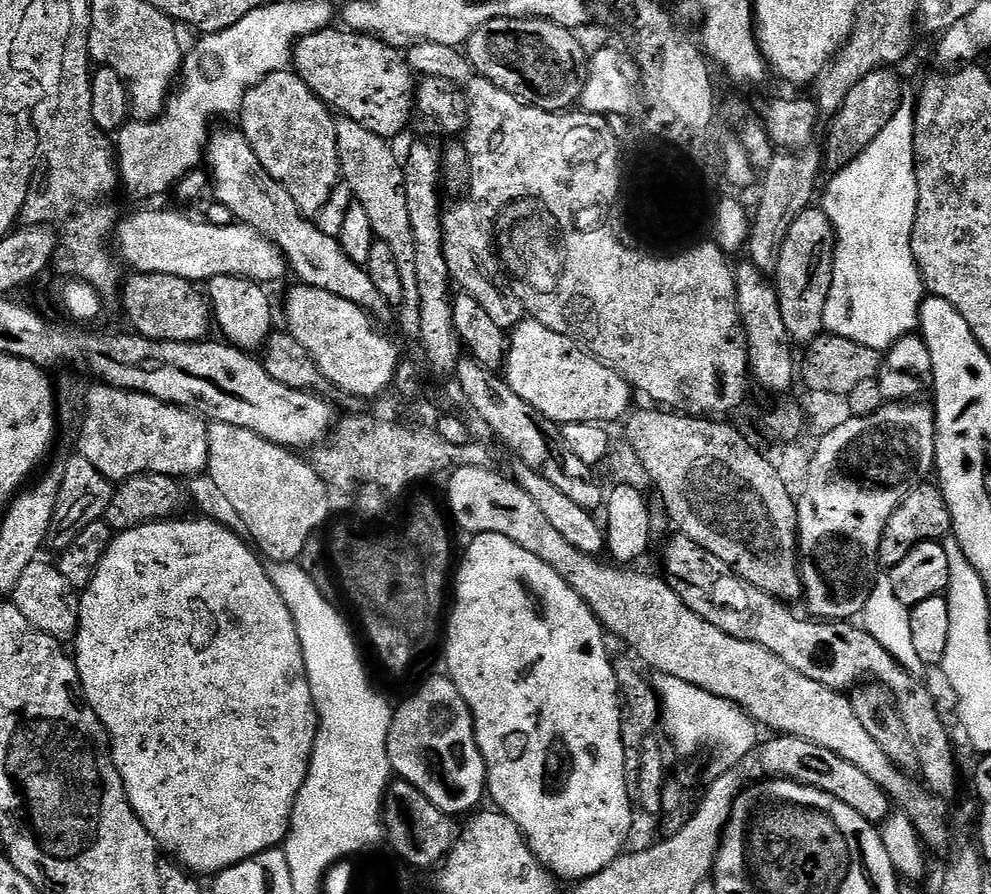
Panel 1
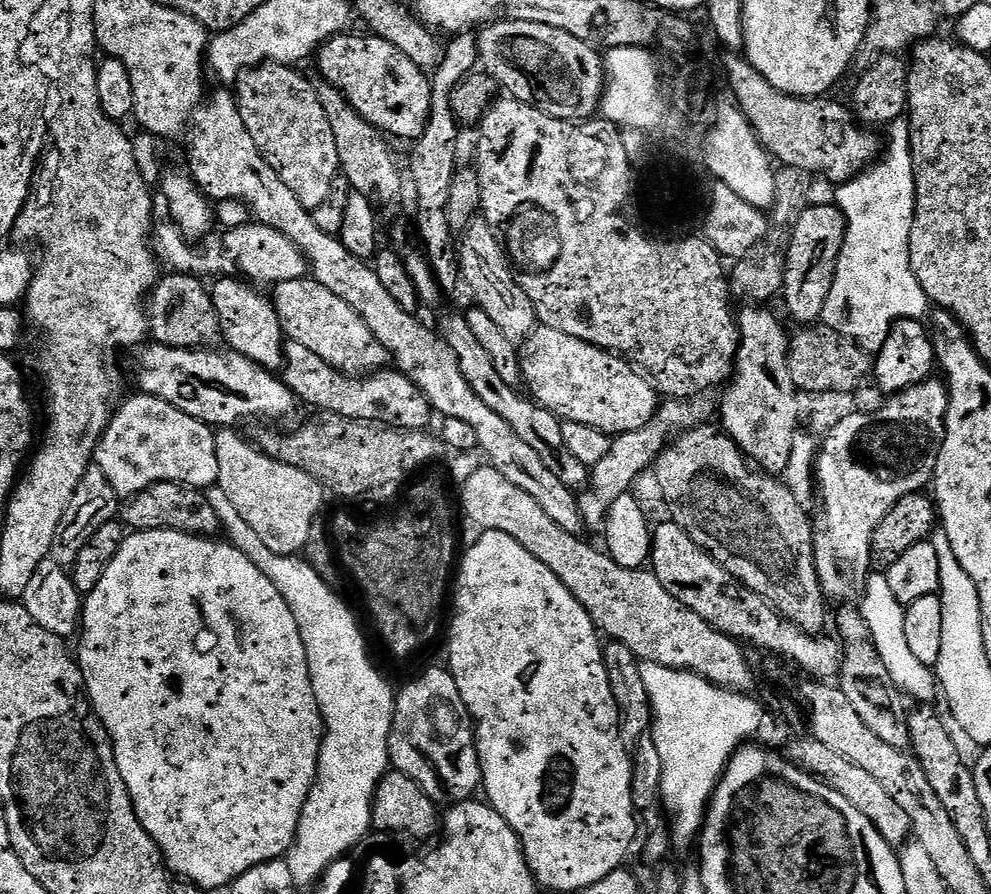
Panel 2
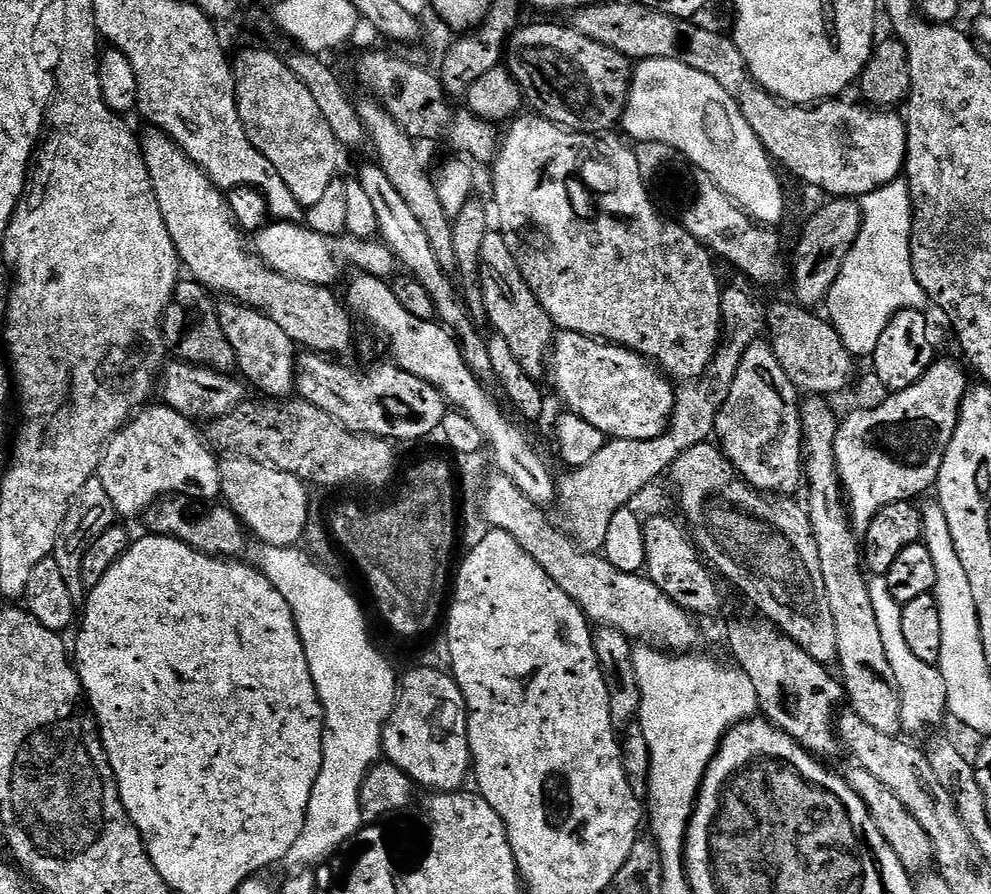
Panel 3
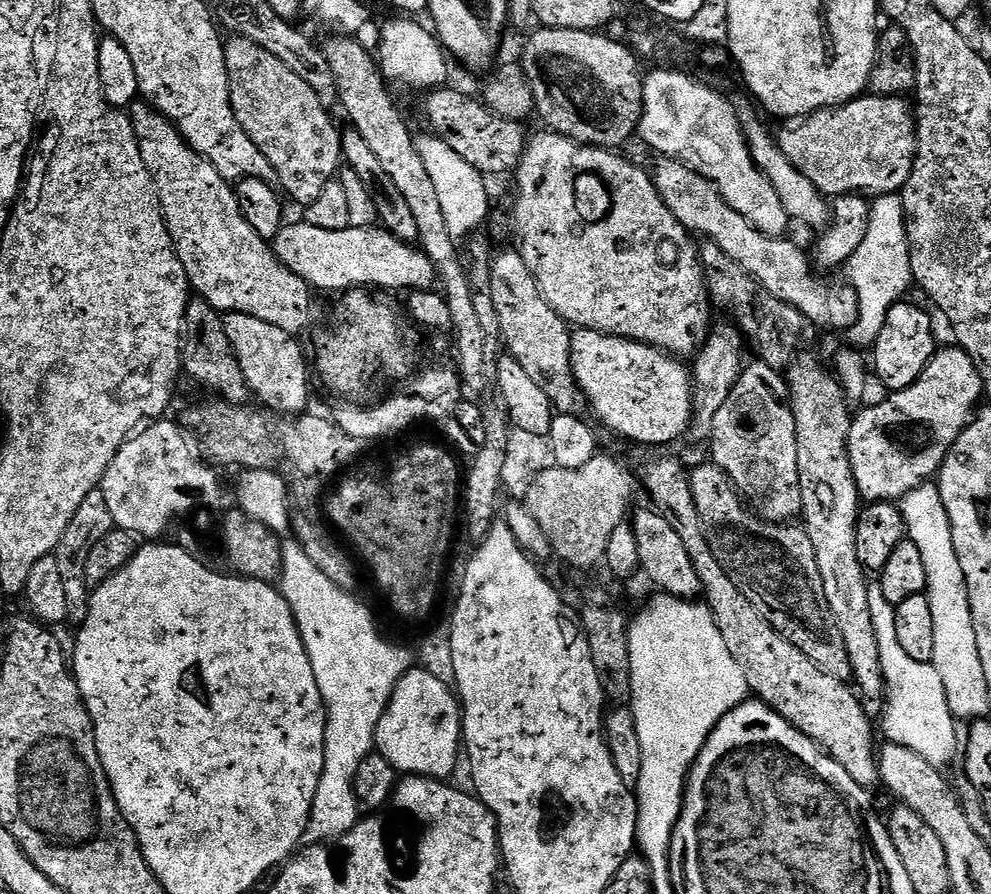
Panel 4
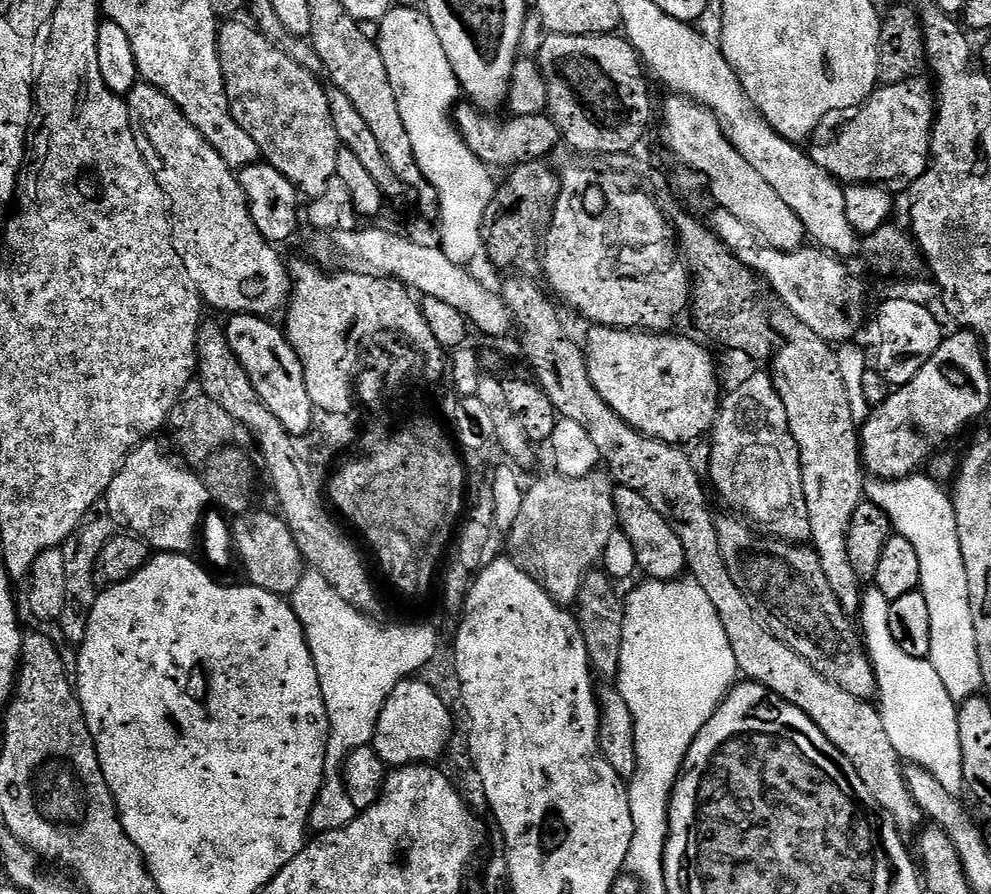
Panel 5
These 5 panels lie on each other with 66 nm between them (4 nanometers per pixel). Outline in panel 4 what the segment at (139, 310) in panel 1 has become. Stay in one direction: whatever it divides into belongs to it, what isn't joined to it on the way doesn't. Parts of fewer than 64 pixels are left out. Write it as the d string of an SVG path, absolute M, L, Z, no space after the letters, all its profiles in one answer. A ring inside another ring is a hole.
M199 298L189 303L184 315L184 331L182 333L182 368L188 372L204 387L209 388L209 393L215 394L219 399L225 400L227 404L247 405L250 400L246 374L242 374L242 366L238 362L238 354L234 354L234 346L230 346L230 338L226 338L226 326L224 316L211 308L209 304Z

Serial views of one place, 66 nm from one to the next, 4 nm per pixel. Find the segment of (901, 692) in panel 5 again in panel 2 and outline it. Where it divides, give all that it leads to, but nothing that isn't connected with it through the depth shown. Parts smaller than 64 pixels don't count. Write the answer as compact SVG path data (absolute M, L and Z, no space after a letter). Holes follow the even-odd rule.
M874 572L869 575L867 588L860 600L860 609L867 620L867 625L870 626L871 638L879 652L879 657L882 658L886 670L890 671L890 676L901 692L909 699L916 699L916 702L931 703L931 699L938 694L938 681L933 669L922 665L922 662L918 661L918 658L911 653L910 646L907 645L905 605L900 604L898 598L891 592L885 573Z

